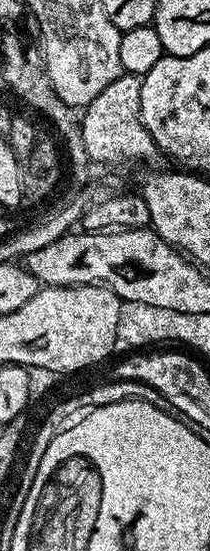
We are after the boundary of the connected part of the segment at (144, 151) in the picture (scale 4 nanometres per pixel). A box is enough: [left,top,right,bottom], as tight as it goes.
[81,73,162,169]

